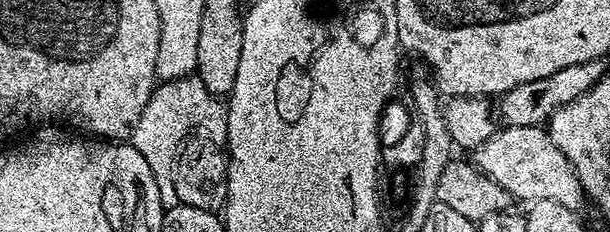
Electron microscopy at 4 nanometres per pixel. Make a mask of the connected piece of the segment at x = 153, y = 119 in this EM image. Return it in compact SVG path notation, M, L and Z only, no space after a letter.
M192 74L182 79L167 80L159 84L148 105L140 113L140 121L136 121L132 132L132 145L148 161L148 169L152 169L152 177L156 177L156 189L160 189L160 201L163 208L177 207L179 204L174 188L174 163L182 144L191 138L190 131L201 133L215 143L225 144L228 137L228 106L219 96L208 93L198 75Z

